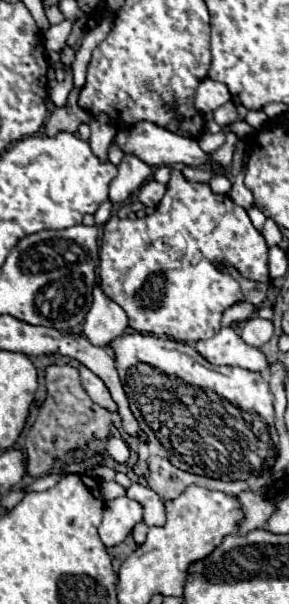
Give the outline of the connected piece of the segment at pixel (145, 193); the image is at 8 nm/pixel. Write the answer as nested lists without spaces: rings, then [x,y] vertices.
[[[151,179],[151,181],[147,181],[147,183],[139,189],[137,199],[139,199],[145,207],[157,207],[157,203],[161,201],[161,197],[163,197],[165,191],[167,191],[167,187],[165,187],[163,183],[157,183],[155,179]]]

